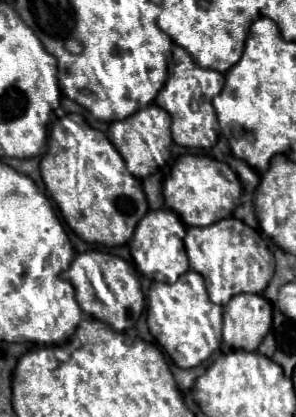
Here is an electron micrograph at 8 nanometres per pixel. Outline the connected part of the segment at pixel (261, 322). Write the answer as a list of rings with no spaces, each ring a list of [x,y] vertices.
[[[236,295],[224,305],[224,343],[232,349],[256,351],[270,331],[272,305],[262,295]]]

